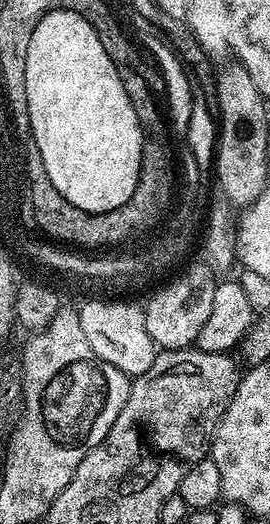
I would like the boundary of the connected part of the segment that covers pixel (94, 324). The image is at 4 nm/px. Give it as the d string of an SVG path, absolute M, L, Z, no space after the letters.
M91 299L88 303L78 304L77 310L89 346L101 361L121 369L121 373L129 377L144 375L149 365L153 365L157 346L150 339L145 327L146 313L139 303L106 303L103 299Z

